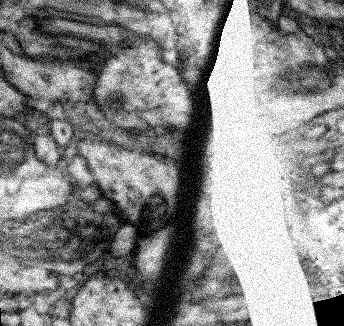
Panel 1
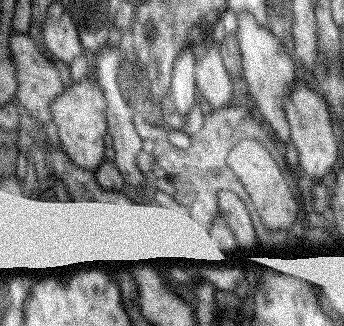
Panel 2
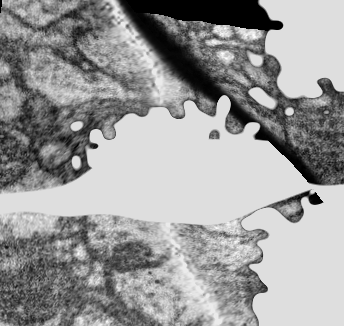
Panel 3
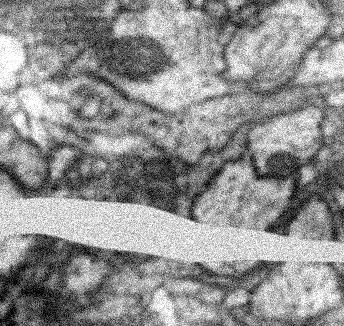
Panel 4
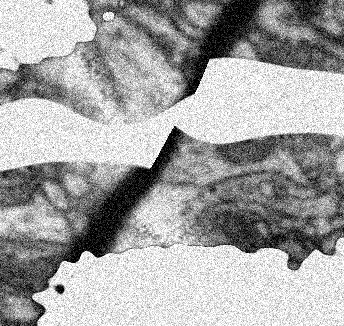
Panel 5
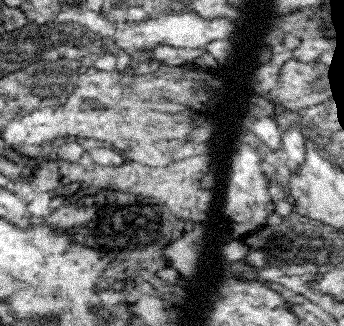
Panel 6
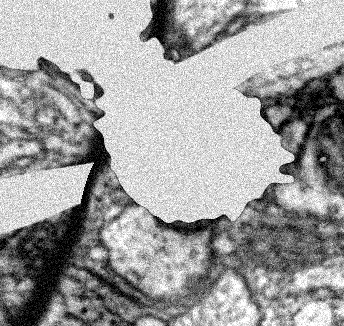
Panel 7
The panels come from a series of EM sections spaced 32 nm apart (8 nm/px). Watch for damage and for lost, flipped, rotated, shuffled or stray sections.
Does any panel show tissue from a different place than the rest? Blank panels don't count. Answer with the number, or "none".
2

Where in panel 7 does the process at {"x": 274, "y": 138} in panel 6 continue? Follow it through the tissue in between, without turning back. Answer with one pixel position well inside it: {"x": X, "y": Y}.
{"x": 277, "y": 114}

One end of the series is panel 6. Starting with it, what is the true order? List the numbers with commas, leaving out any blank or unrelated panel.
6, 1, 5, 4, 3, 7

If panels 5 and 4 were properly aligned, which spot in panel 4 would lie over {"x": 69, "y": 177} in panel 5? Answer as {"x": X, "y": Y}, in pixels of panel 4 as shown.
{"x": 339, "y": 96}

